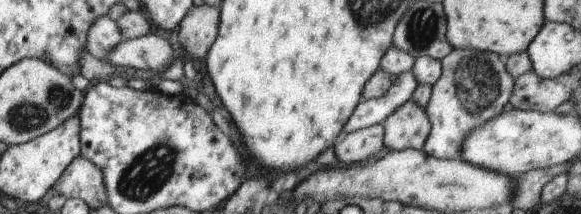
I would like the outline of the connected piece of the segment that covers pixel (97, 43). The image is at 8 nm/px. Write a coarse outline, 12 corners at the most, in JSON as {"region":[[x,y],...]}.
{"region":[[99,17],[87,33],[87,50],[104,60],[123,43],[116,21]]}

